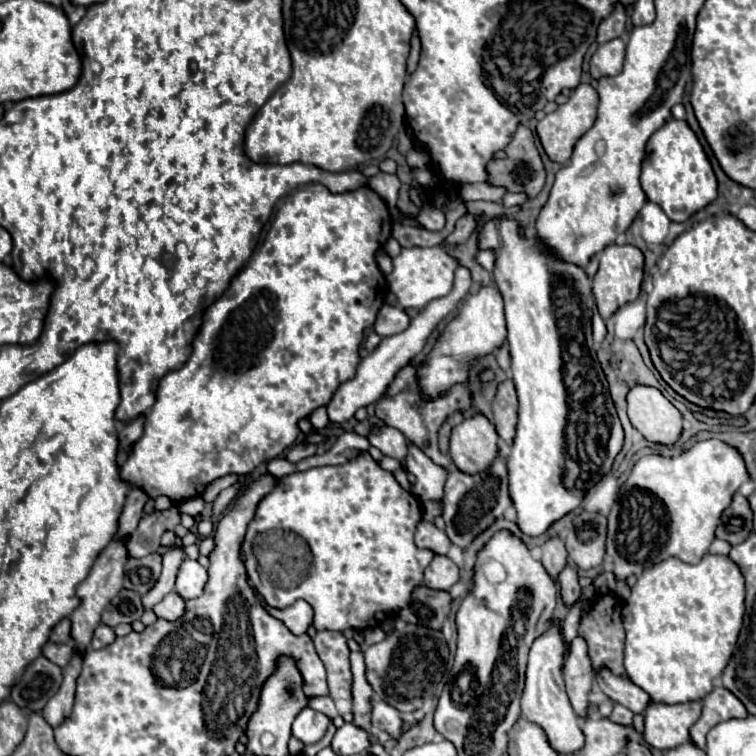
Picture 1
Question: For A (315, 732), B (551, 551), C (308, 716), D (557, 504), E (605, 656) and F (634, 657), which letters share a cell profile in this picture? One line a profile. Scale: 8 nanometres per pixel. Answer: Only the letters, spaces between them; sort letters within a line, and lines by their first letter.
A C
B
D
E
F

